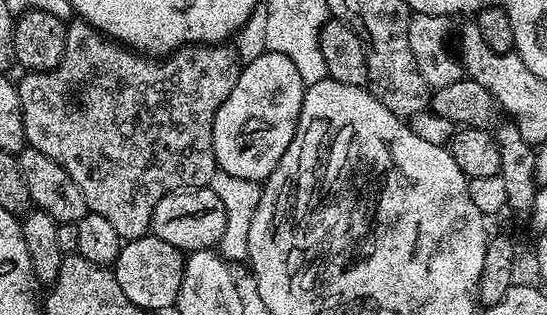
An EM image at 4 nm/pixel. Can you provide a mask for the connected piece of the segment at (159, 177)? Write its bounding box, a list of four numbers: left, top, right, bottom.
[16,21,240,240]

